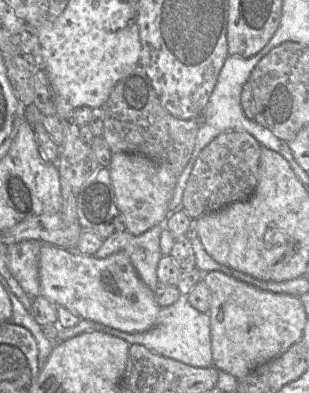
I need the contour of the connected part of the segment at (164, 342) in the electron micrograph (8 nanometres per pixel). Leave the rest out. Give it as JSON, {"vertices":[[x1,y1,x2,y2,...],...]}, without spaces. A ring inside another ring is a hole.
{"vertices":[[187,295,168,307,162,307,158,313,154,326,140,333,126,333,102,324,81,319,71,328,59,328,57,340,62,342,85,332,103,331,127,341,129,344,140,344,153,353,174,359,194,367,210,367,213,365,211,350,210,316,196,310,188,301]]}

